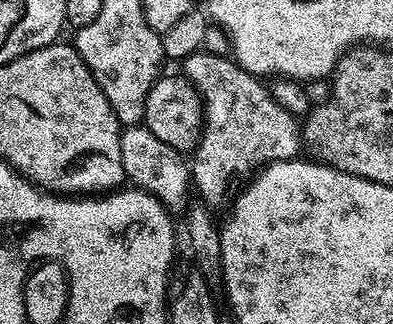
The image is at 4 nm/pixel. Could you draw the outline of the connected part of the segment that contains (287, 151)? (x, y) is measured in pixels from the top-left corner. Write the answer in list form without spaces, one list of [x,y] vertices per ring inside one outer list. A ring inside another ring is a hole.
[[[201,50],[183,59],[183,73],[197,88],[203,100],[203,128],[201,140],[193,151],[190,160],[191,185],[199,194],[201,203],[208,208],[215,208],[226,196],[234,181],[247,178],[256,171],[273,162],[291,161],[301,149],[300,128],[295,115],[280,108],[275,103],[266,84],[259,77],[248,73],[242,66],[229,57],[212,54]]]

